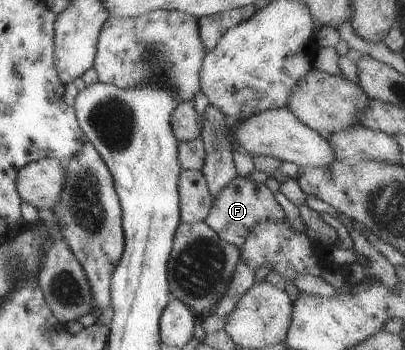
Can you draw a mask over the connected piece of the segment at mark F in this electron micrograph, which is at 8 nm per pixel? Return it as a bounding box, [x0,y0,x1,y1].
[204,175,285,249]

